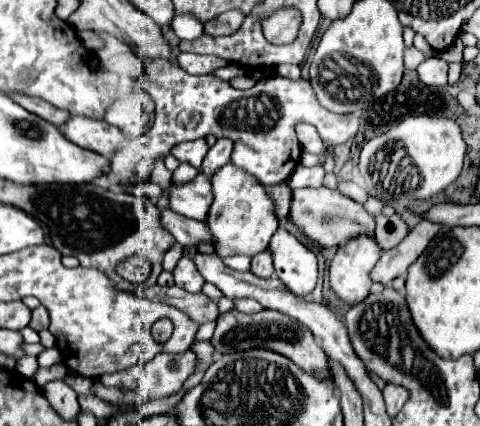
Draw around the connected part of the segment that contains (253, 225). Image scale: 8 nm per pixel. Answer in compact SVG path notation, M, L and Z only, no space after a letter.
M232 162L218 168L218 172L210 178L214 188L214 202L208 214L208 228L218 238L218 256L230 254L248 254L254 256L266 250L272 234L278 228L278 216L274 208L274 200L268 196L266 188L254 178L250 172L234 166Z

